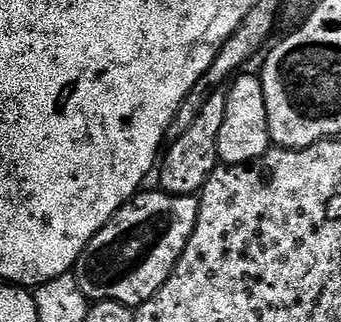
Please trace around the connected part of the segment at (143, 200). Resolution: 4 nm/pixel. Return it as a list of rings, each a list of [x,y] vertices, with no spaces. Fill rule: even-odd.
[[[142,190],[138,192],[105,223],[103,230],[99,230],[99,234],[95,234],[95,238],[91,238],[91,242],[87,242],[83,254],[77,259],[75,275],[79,290],[90,302],[110,300],[130,306],[146,304],[175,270],[175,266],[195,230],[198,197],[196,195],[172,196],[164,190],[156,191]]]

